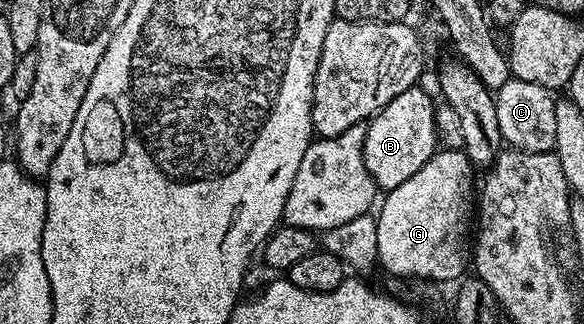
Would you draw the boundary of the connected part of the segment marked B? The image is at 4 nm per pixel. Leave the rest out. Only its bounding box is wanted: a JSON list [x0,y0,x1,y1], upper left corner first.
[364,86,437,189]

